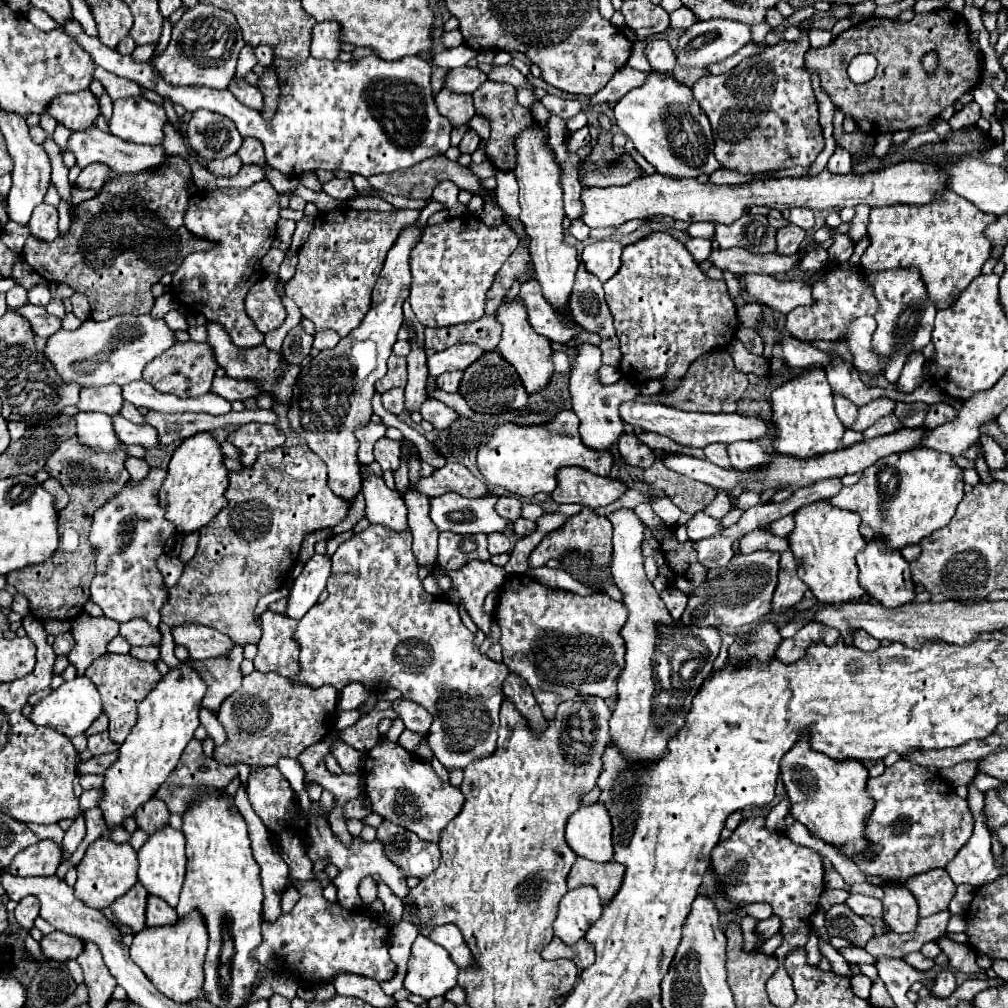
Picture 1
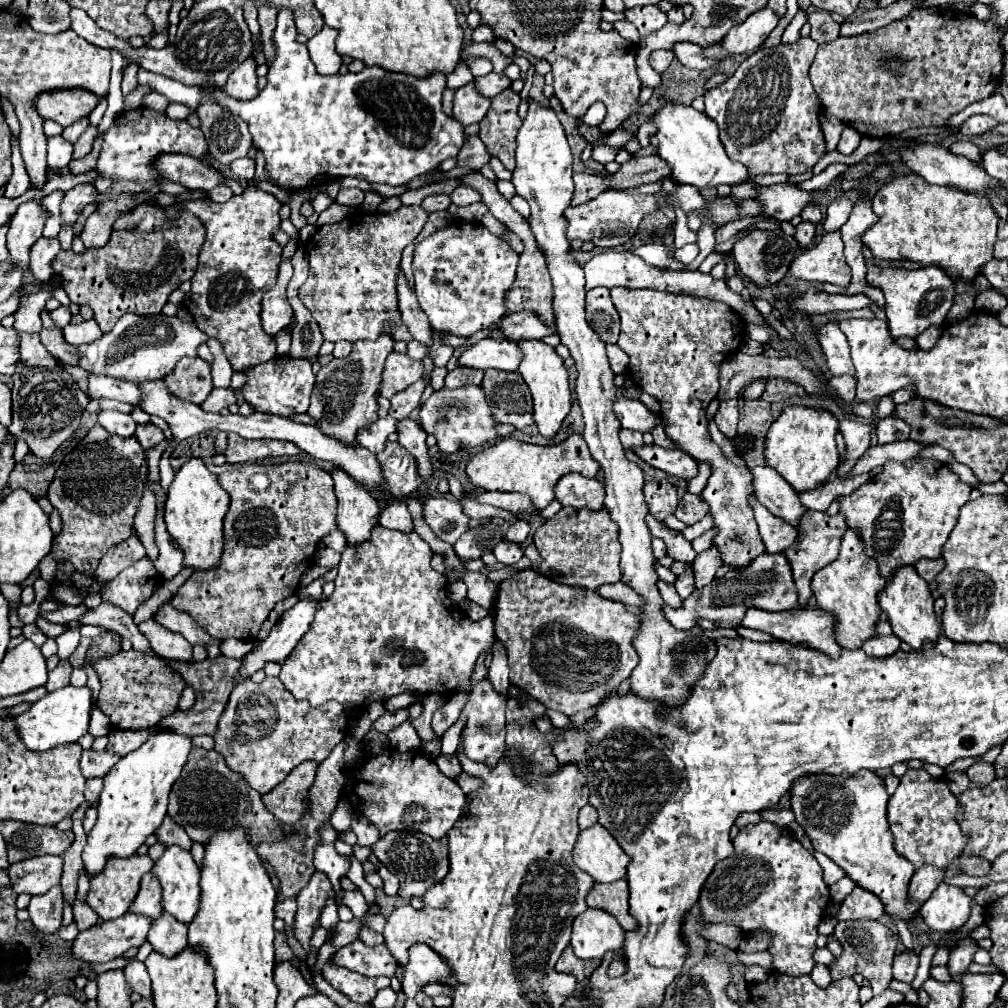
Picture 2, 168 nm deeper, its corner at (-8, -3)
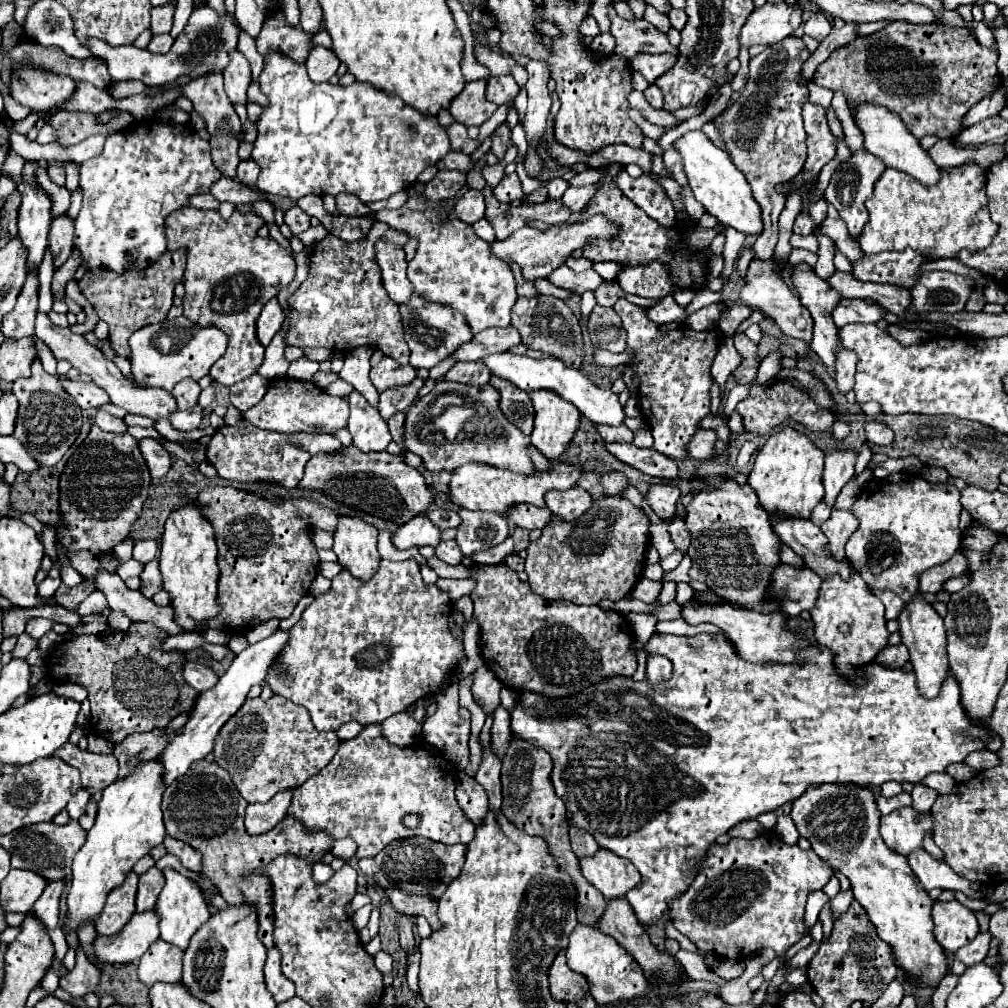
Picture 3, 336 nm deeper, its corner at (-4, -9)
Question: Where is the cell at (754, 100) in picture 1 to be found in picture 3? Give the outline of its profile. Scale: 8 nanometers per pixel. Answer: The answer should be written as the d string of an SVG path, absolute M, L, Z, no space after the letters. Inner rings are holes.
M788 36L782 42L768 46L750 60L750 80L744 86L742 98L714 120L732 162L746 176L754 200L762 208L764 232L754 242L754 258L760 260L772 258L778 242L778 216L784 210L786 198L776 192L776 186L794 178L806 160L802 106L808 102L808 88L800 84L800 68L808 56L810 52L798 36Z

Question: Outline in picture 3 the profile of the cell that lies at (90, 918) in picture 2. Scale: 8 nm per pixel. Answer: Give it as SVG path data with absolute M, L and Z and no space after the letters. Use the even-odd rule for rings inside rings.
M79 944L76 951L76 968L60 977L59 987L76 998L82 998L86 994L94 994L98 982L100 982L100 972L96 970L96 966L86 962L85 952Z

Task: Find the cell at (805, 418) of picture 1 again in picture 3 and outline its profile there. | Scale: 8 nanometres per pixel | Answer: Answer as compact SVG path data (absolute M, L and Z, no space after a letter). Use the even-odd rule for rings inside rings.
M784 428L768 438L756 456L748 484L758 496L758 504L768 512L770 522L776 518L810 518L812 508L824 498L822 486L824 452L818 450L804 434Z

